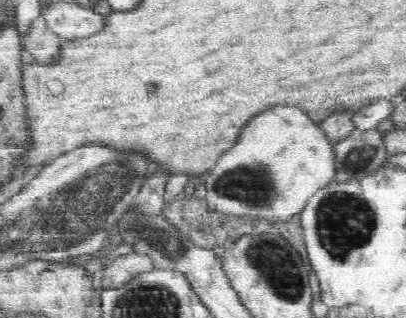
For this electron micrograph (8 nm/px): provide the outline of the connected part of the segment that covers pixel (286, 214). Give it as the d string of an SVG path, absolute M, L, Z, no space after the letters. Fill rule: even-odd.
M273 104L243 126L235 146L225 152L206 174L207 201L215 211L245 215L276 224L304 211L311 196L333 181L337 172L335 142L311 116L293 104Z

